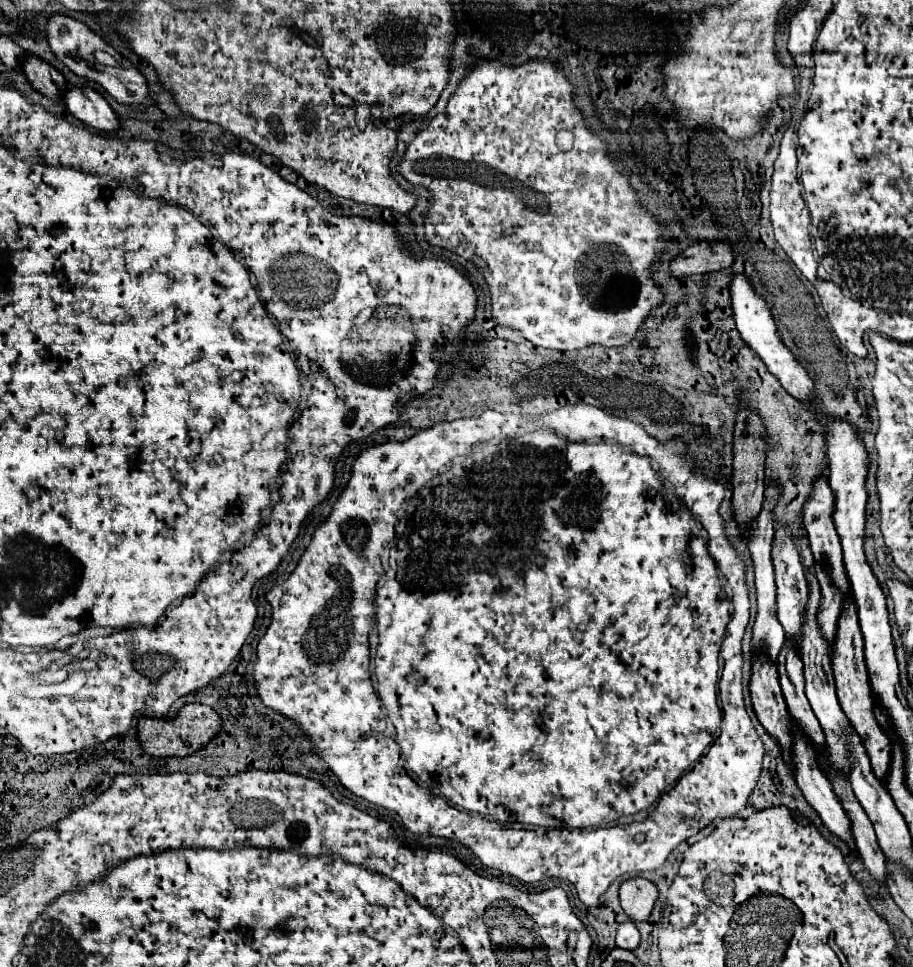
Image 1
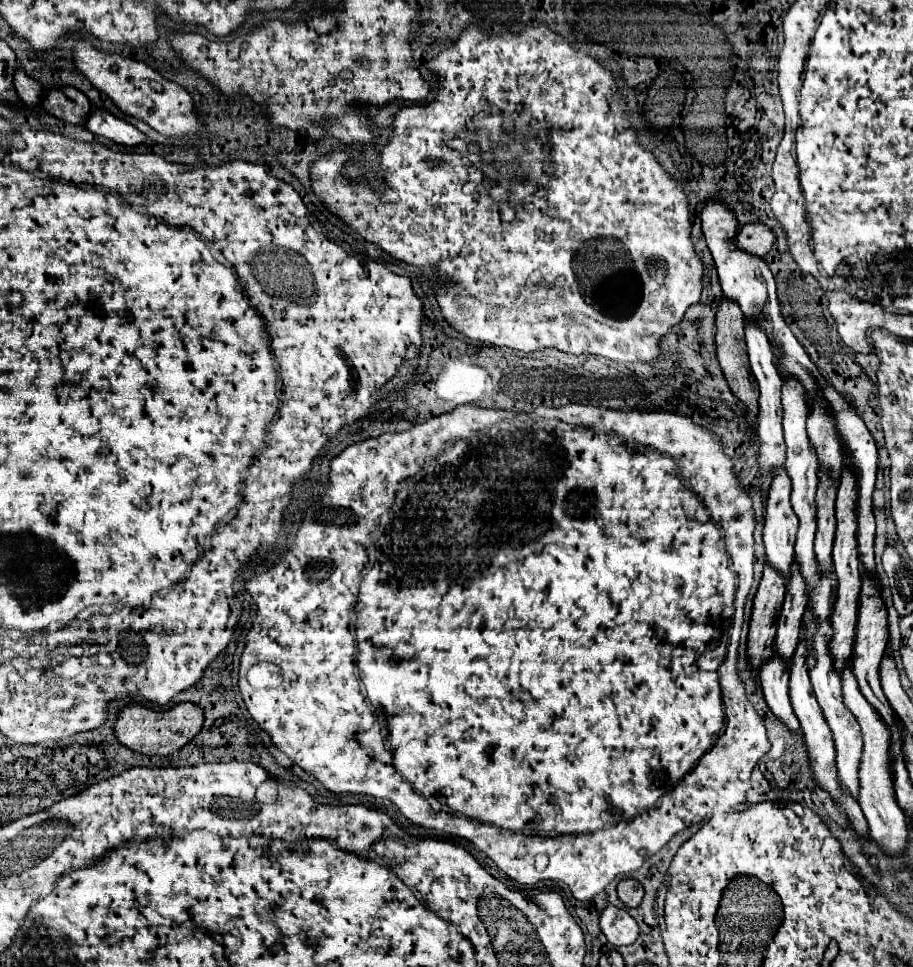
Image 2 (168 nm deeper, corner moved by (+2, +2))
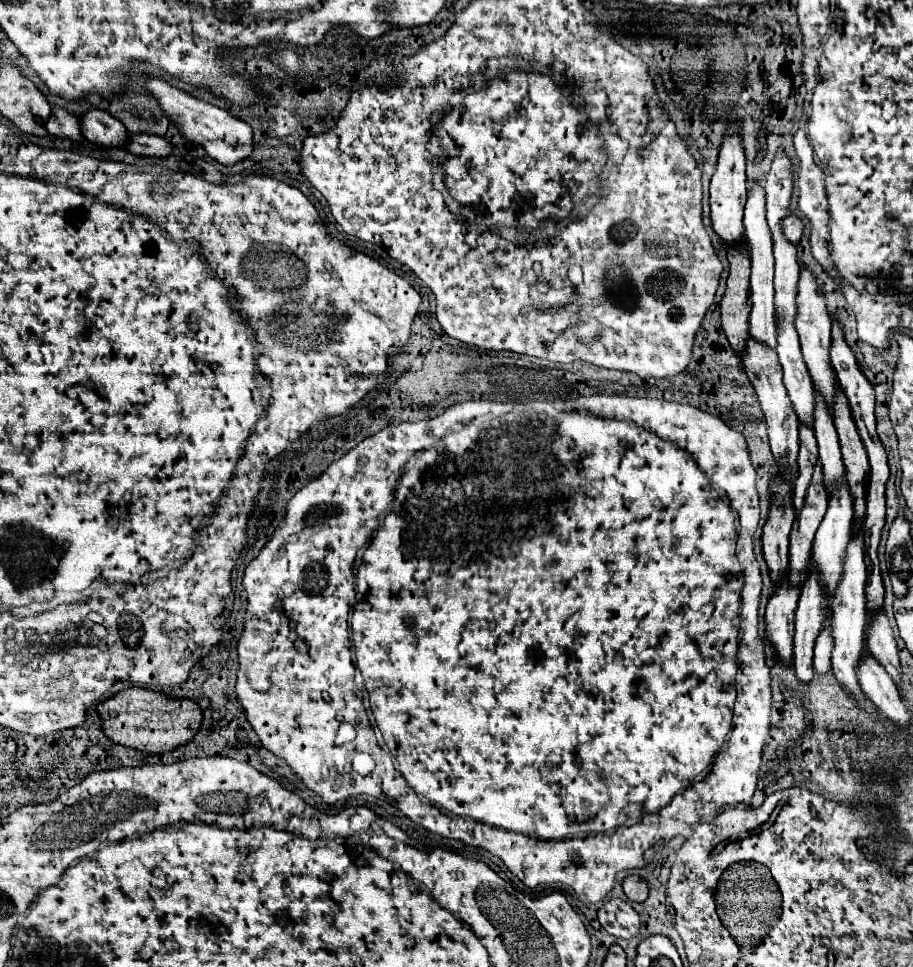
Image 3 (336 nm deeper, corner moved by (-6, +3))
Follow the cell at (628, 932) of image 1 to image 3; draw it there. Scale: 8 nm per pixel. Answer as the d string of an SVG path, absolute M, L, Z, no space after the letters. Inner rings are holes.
M610 899L598 909L600 925L618 939L632 939L640 931L640 917L624 899Z

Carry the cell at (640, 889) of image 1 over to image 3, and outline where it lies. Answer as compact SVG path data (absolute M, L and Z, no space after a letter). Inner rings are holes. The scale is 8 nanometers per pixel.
M628 875L624 879L624 883L622 883L622 889L624 889L624 893L626 893L626 897L630 901L642 903L648 897L648 883L642 877L638 877L638 875Z

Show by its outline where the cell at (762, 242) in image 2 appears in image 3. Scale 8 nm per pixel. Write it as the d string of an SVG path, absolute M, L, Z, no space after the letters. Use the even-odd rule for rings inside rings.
M788 215L788 217L784 219L784 235L786 235L794 245L798 245L800 239L802 239L802 233L804 233L804 223L800 221L800 217Z

